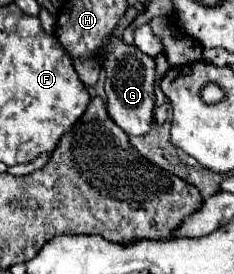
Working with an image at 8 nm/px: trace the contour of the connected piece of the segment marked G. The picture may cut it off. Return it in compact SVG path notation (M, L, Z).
M115 36L109 38L109 42L99 50L99 62L103 62L103 68L107 72L105 80L105 92L107 92L107 112L113 118L113 122L123 128L127 134L143 136L149 132L153 124L153 84L155 84L155 60L141 52L133 44L125 44L123 40L117 40Z

